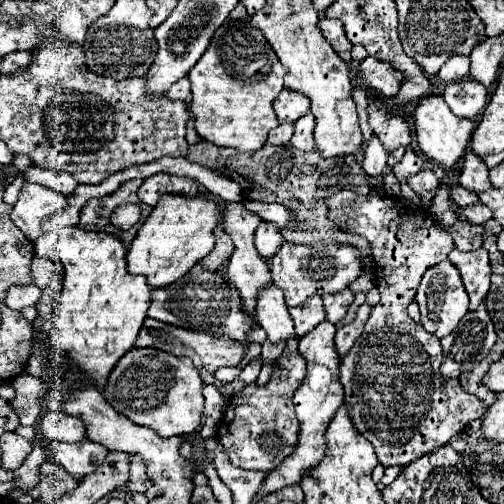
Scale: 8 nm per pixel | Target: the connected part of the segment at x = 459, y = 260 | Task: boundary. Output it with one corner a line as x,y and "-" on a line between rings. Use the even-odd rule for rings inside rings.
479,247
477,251
471,253
463,253
459,249
453,249
449,253
449,259
453,261
453,265
457,265
465,291
471,299
469,311
477,311
477,307
483,303
487,291
489,291
489,253
487,249

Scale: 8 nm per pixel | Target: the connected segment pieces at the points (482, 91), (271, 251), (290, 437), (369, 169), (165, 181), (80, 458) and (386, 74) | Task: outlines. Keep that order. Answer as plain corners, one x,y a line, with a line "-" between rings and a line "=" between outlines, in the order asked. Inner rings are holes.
463,77
455,83
449,83
443,91
443,97
457,117
475,119
487,103
487,89
479,81
=
265,221
259,223
259,227
255,229
255,245
261,257
265,259
273,257
281,243
283,243
283,237
273,223
265,223
=
291,353
291,357
281,355
277,365
281,365
281,373
273,373
265,385
259,387
257,383
251,383
241,393
233,395
225,417
219,423
219,441
235,467
269,473
277,469
277,465
293,453
293,445
297,445
299,421
291,397
305,377
305,359
299,353
=
373,135
373,137
369,139
365,151
363,151
363,169
365,169
365,173
371,175
371,177
381,175
383,167
387,165
387,157
389,157
387,149
385,149
385,147
381,145
381,141
=
159,173
159,175
153,175
153,177
145,179
137,193
139,193
139,199
145,205
155,207
163,193
177,193
177,195
193,197
193,195
199,193
199,185
191,179
187,179
187,177
175,177
175,175
=
89,439
79,443
65,443
65,441
51,441
50,455
59,465
71,473
75,479
83,479
85,475
93,473
107,457
107,449
97,445
=
367,57
365,61
359,63
357,69
359,69
357,71
359,81
363,81
369,89
383,93
385,97
395,97
399,93
403,77
387,61
379,61
377,57

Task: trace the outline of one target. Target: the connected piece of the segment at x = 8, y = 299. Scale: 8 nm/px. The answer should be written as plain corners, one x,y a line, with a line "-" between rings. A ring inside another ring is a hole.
13,285
9,287
9,291
5,293
5,305
9,309
23,309
29,305
35,305
37,299
41,297
41,289
35,285

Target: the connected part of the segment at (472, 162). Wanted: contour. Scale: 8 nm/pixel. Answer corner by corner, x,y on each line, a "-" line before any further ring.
467,153
463,159
463,169
461,169
461,185
469,191
485,191
491,187
489,183
489,169
481,157
475,153

